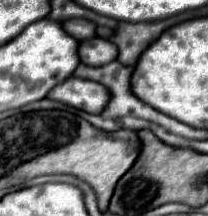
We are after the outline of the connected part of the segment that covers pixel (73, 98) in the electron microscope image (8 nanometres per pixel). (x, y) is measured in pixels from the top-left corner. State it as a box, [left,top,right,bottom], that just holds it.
[48,76,110,114]

